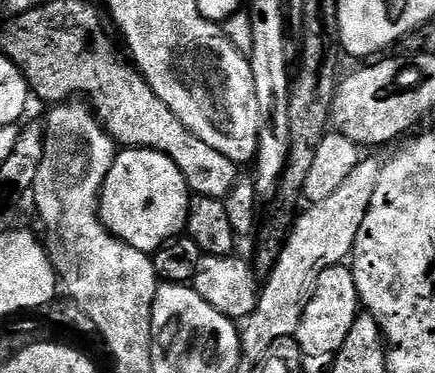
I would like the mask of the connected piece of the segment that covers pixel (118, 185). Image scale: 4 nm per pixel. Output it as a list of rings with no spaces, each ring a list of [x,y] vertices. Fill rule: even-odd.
[[[125,149],[101,186],[101,224],[119,241],[152,253],[185,231],[191,192],[173,161],[158,151]]]

